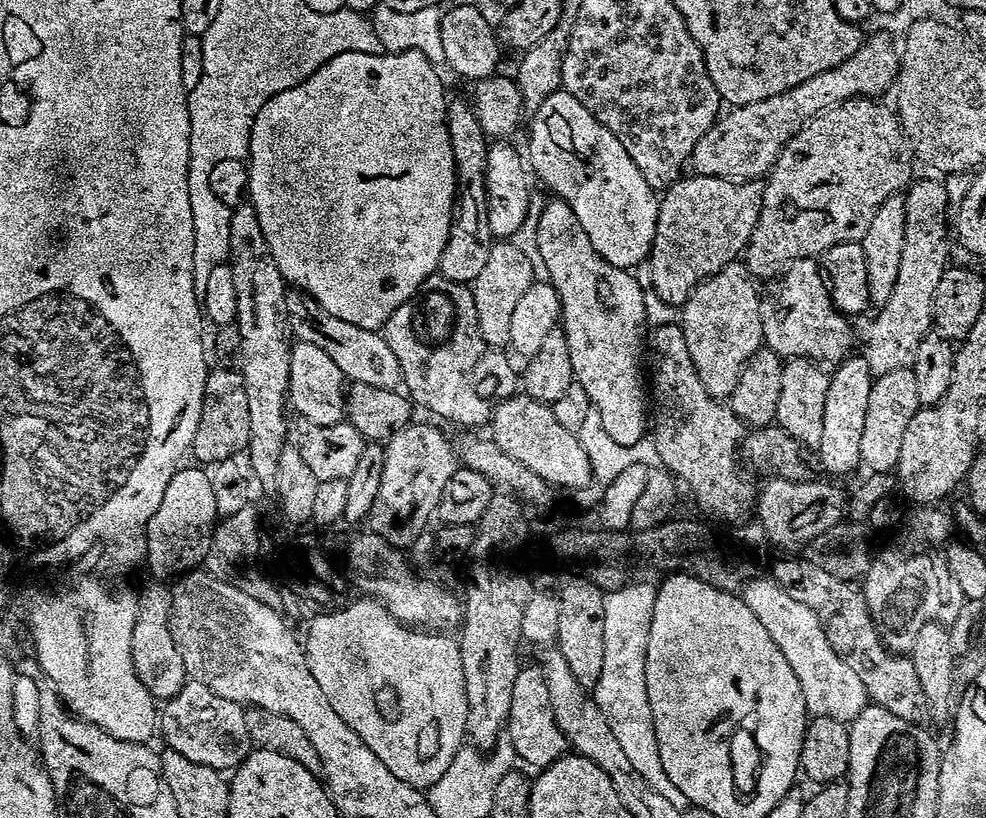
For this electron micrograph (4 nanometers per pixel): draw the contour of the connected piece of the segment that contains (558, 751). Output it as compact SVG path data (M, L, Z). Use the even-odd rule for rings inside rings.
M521 667L518 678L514 678L514 698L510 698L510 714L506 725L506 735L512 741L517 757L521 761L524 760L528 764L533 764L536 770L543 770L548 765L559 760L561 756L569 751L570 745L567 737L564 736L562 730L558 726L558 722L554 718L554 706L550 700L548 693L548 679L544 676L543 667L528 668Z

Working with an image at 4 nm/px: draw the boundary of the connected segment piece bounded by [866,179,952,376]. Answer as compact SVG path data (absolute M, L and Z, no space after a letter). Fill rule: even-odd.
M920 180L907 189L906 246L902 250L902 266L898 270L898 282L884 304L879 305L876 321L872 324L872 337L868 340L866 355L868 365L876 376L890 370L912 367L918 358L918 346L922 338L933 331L936 315L938 284L942 282L944 269L949 267L948 255L952 244L948 241L948 188L940 180Z

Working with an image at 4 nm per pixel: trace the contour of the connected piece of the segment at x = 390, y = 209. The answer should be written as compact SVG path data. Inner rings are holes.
M418 50L338 54L330 58L330 62L314 70L314 74L310 74L310 78L303 80L298 86L290 86L290 90L274 94L274 98L270 98L266 106L258 110L258 118L254 118L246 157L248 167L246 196L256 211L258 226L262 226L262 238L266 238L266 246L274 258L274 266L280 271L285 285L312 296L318 302L320 311L334 318L342 318L342 322L350 322L354 326L373 330L383 329L390 314L394 314L398 306L405 304L411 296L415 296L425 280L440 267L442 250L450 234L456 207L458 181L454 150L450 146L448 133L450 100L449 97L444 97L444 84L440 81L436 68L437 65Z

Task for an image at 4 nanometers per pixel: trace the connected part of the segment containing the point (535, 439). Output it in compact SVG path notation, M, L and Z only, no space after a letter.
M518 392L510 399L504 400L494 410L490 421L490 438L504 452L510 454L515 460L522 462L530 470L534 470L539 477L555 487L566 486L569 490L584 488L592 480L592 463L585 448L580 442L579 435L558 421L552 408L534 399L527 393Z

